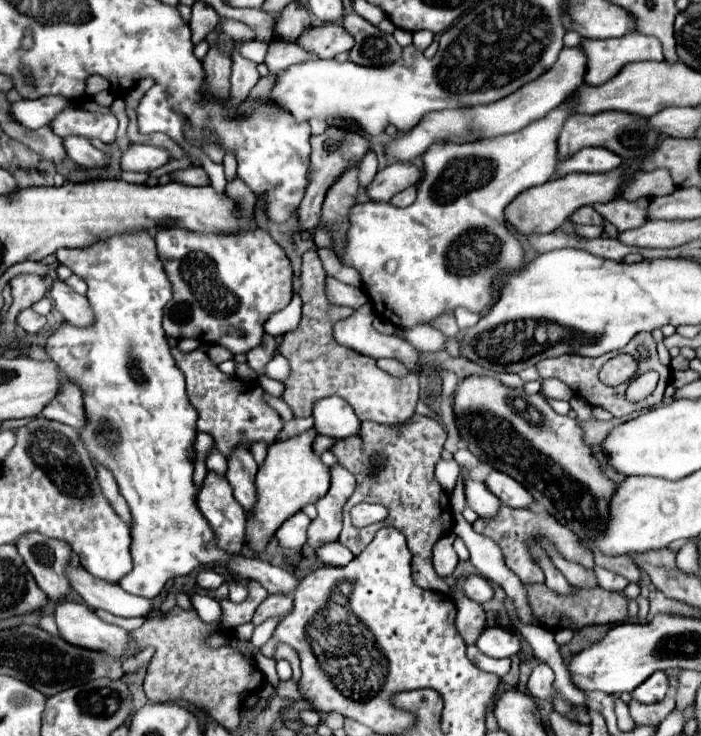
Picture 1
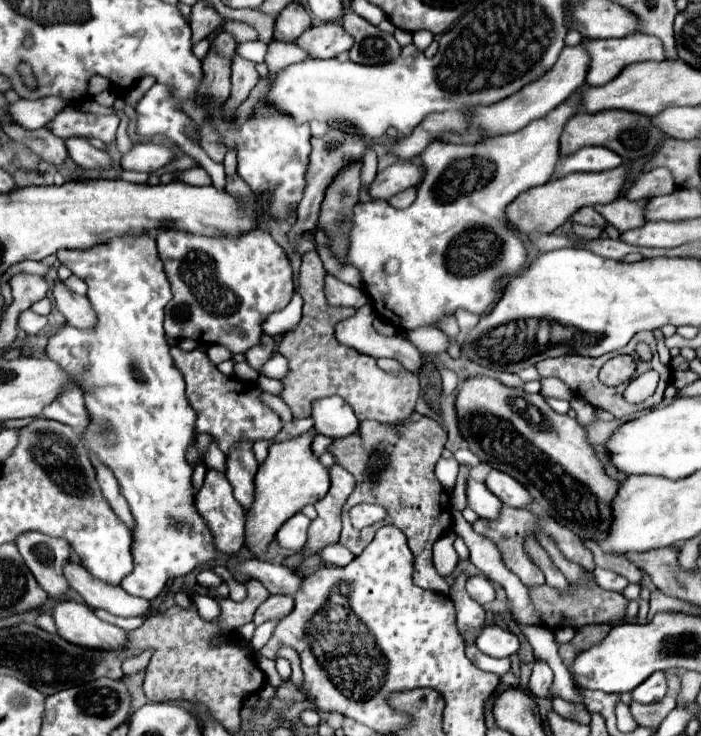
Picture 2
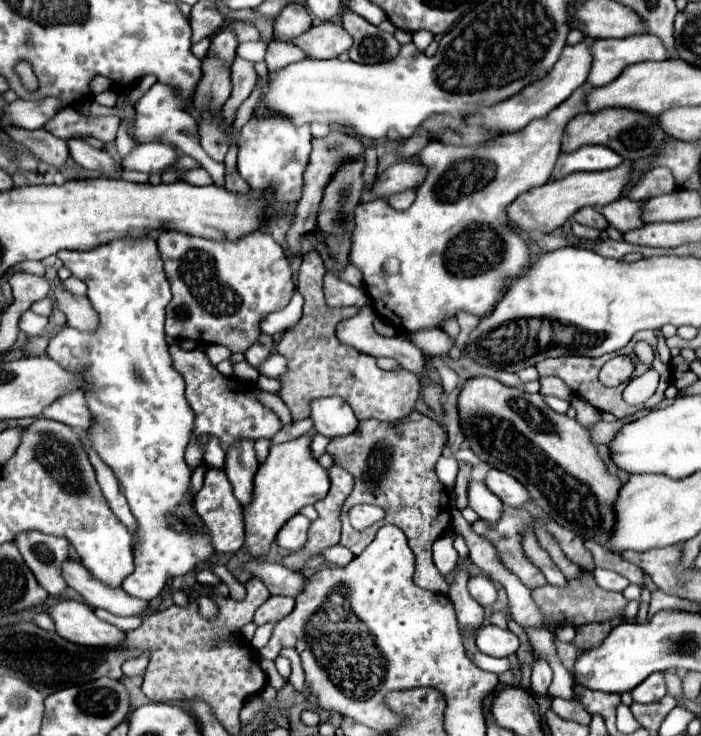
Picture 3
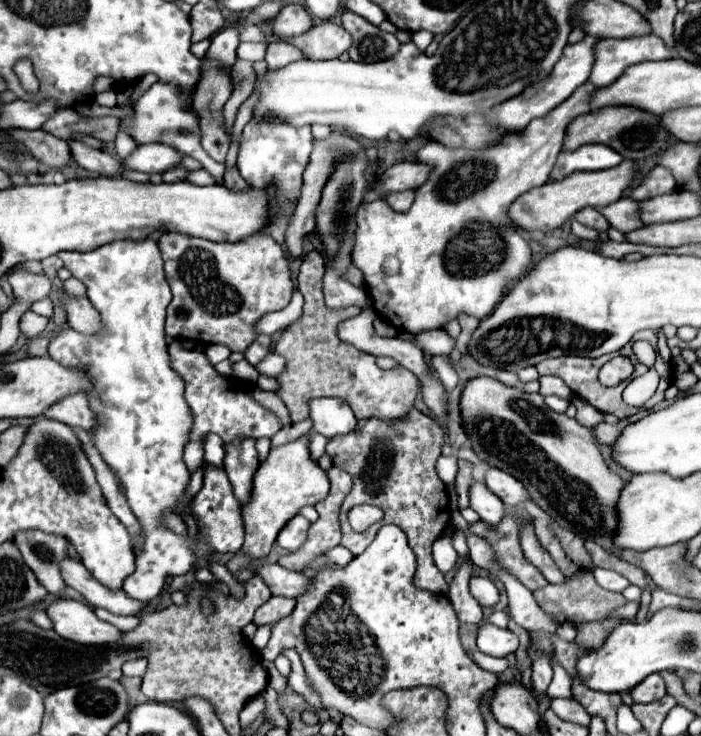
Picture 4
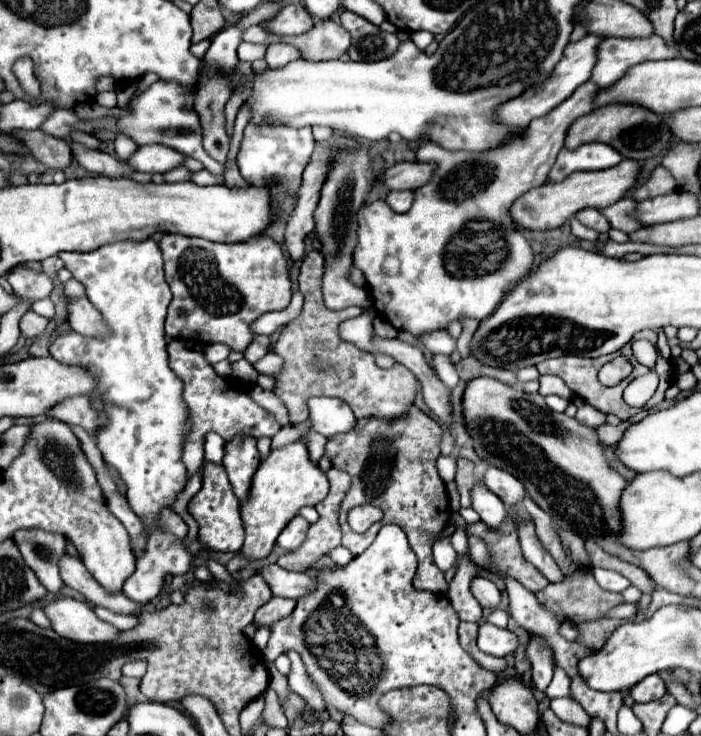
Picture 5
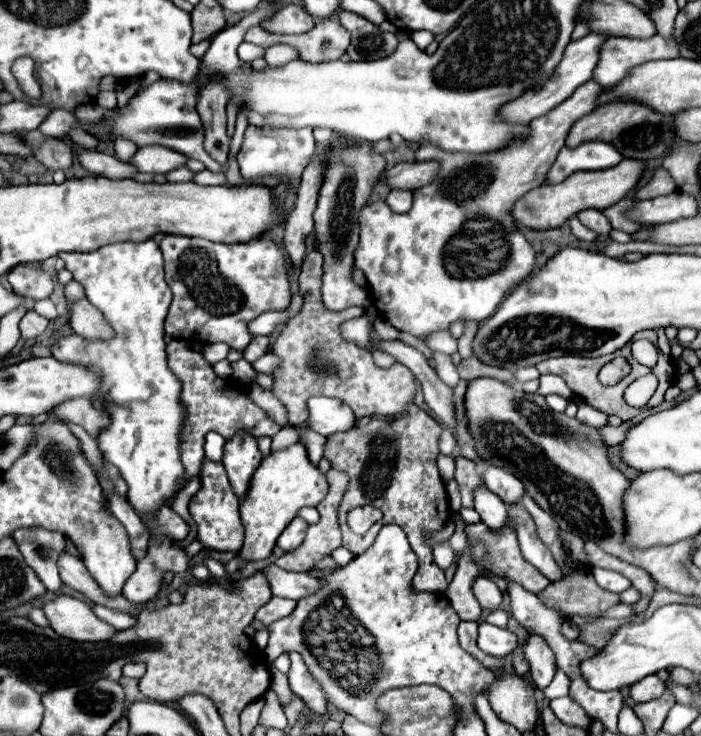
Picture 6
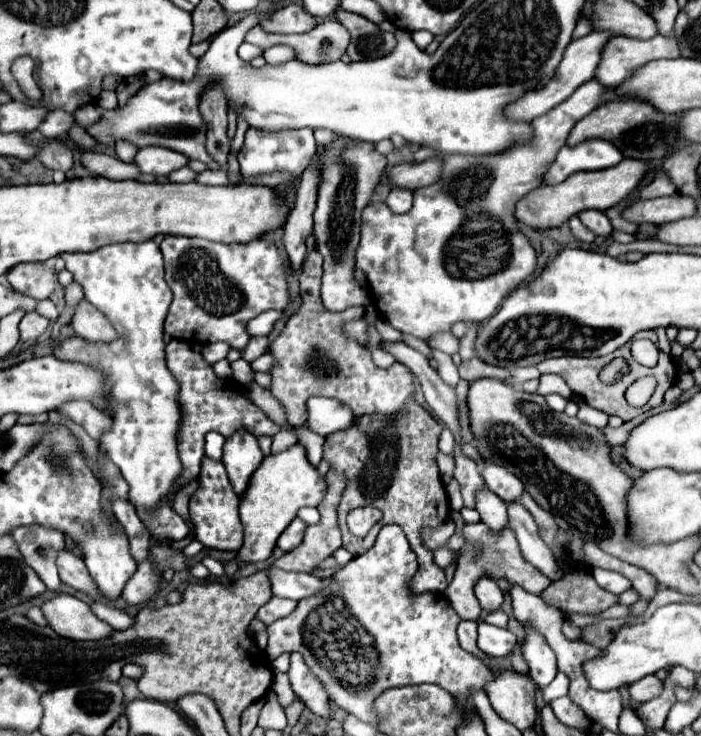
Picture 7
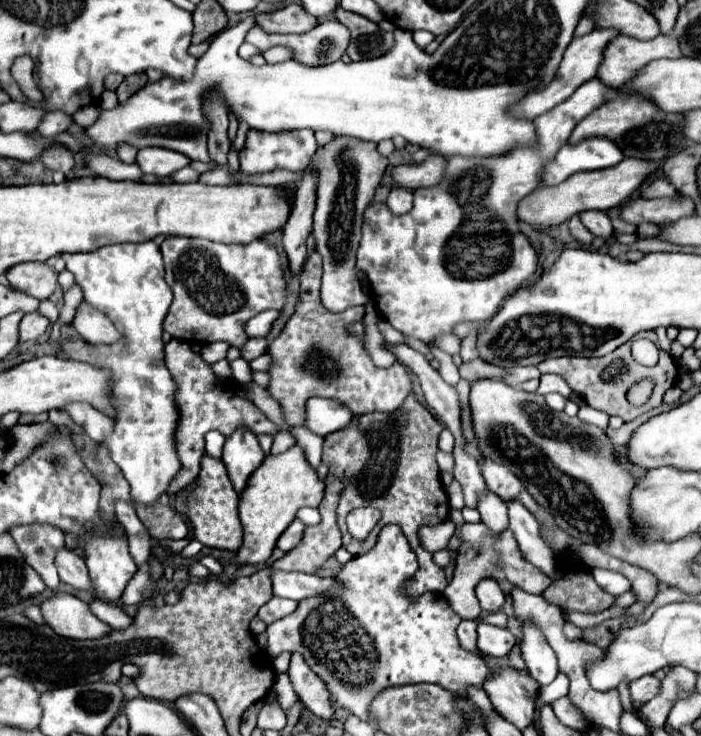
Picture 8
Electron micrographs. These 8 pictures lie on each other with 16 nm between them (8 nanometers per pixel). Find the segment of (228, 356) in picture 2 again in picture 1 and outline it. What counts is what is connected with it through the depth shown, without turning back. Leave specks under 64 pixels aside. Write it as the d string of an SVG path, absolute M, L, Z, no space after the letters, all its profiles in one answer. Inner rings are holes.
M210 346L208 356L210 356L212 362L216 362L216 364L222 364L222 362L226 362L226 360L234 360L234 354L228 352L228 350L222 348L222 346Z

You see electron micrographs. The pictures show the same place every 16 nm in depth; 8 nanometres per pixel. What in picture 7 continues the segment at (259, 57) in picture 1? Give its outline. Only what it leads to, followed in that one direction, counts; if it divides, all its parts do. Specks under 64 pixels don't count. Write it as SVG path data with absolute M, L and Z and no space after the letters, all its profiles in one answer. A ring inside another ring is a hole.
M243 42L238 49L238 55L241 59L250 62L255 57L262 56L263 51L250 43Z

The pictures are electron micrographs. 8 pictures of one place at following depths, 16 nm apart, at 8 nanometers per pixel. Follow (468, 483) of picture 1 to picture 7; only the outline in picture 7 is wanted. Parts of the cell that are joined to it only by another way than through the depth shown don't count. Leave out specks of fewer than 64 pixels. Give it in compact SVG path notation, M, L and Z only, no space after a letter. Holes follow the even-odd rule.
M486 488L476 492L476 510L482 516L482 522L492 532L500 532L502 528L508 526L506 504L494 492L488 492Z

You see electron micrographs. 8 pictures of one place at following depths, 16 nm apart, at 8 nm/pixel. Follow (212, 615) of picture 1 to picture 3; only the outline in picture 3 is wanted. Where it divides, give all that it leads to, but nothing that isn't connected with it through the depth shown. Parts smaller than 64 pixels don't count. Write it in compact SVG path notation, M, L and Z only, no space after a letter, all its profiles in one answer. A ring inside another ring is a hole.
M198 596L198 598L196 598L196 604L198 604L198 608L200 608L200 614L202 614L206 620L218 616L216 602L214 602L210 596Z

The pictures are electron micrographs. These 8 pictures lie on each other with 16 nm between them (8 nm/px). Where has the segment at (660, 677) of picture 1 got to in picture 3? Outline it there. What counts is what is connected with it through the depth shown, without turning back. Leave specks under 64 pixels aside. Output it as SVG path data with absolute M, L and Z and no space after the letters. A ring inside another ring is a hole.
M662 672L652 674L648 680L644 680L642 684L638 684L638 688L634 688L630 694L632 694L634 702L642 702L642 704L662 700L666 696L666 680L664 680L664 674Z

